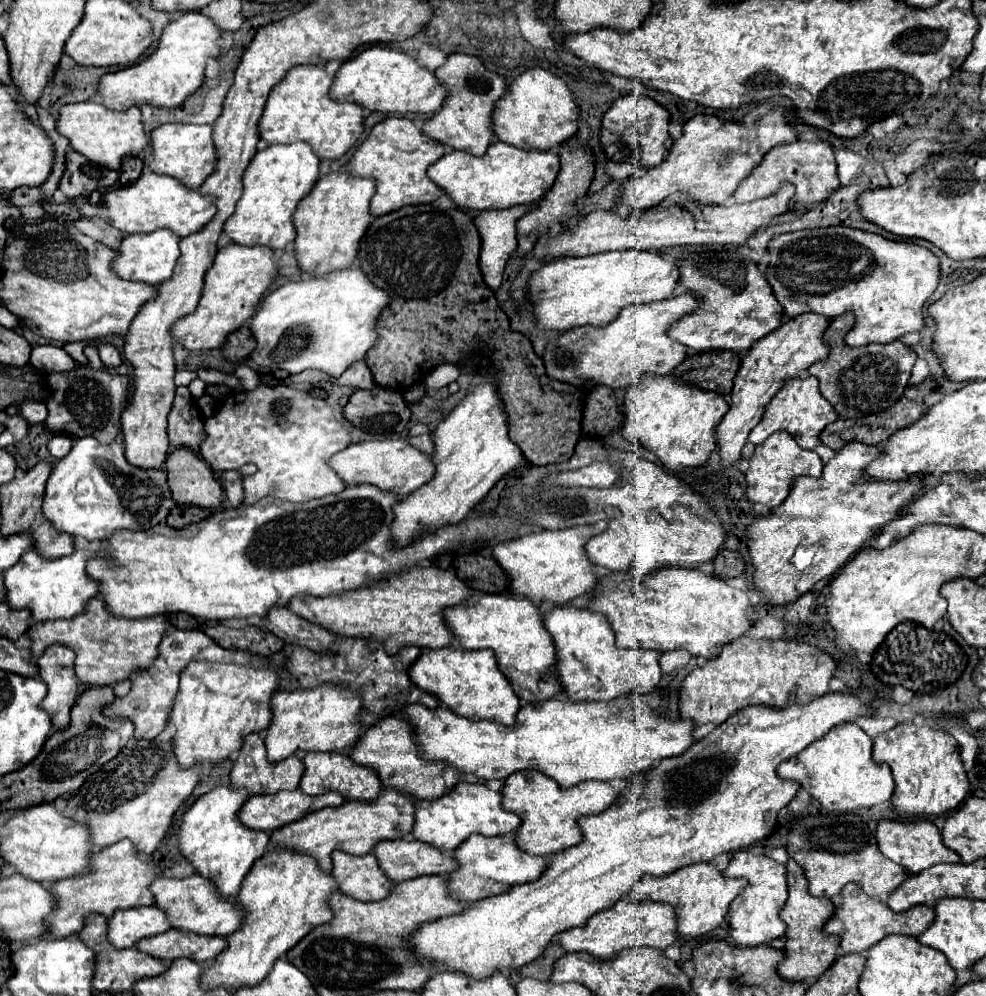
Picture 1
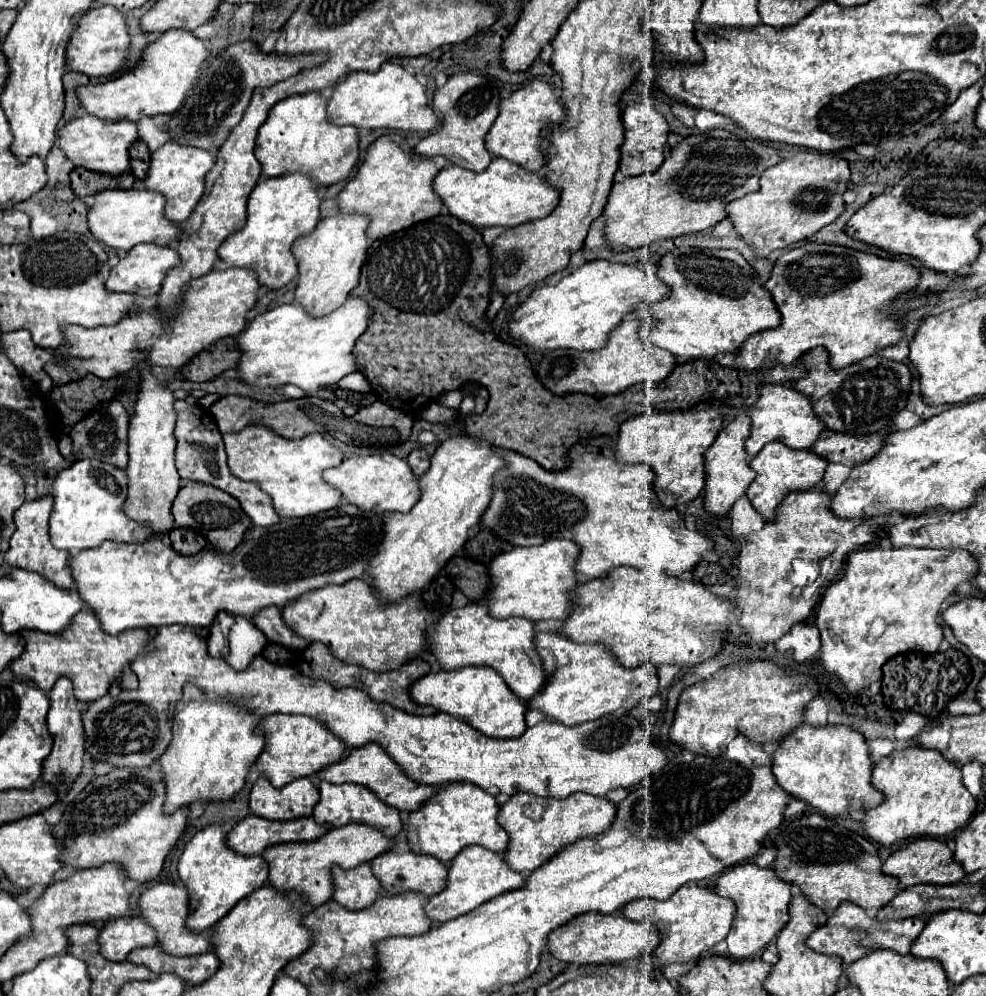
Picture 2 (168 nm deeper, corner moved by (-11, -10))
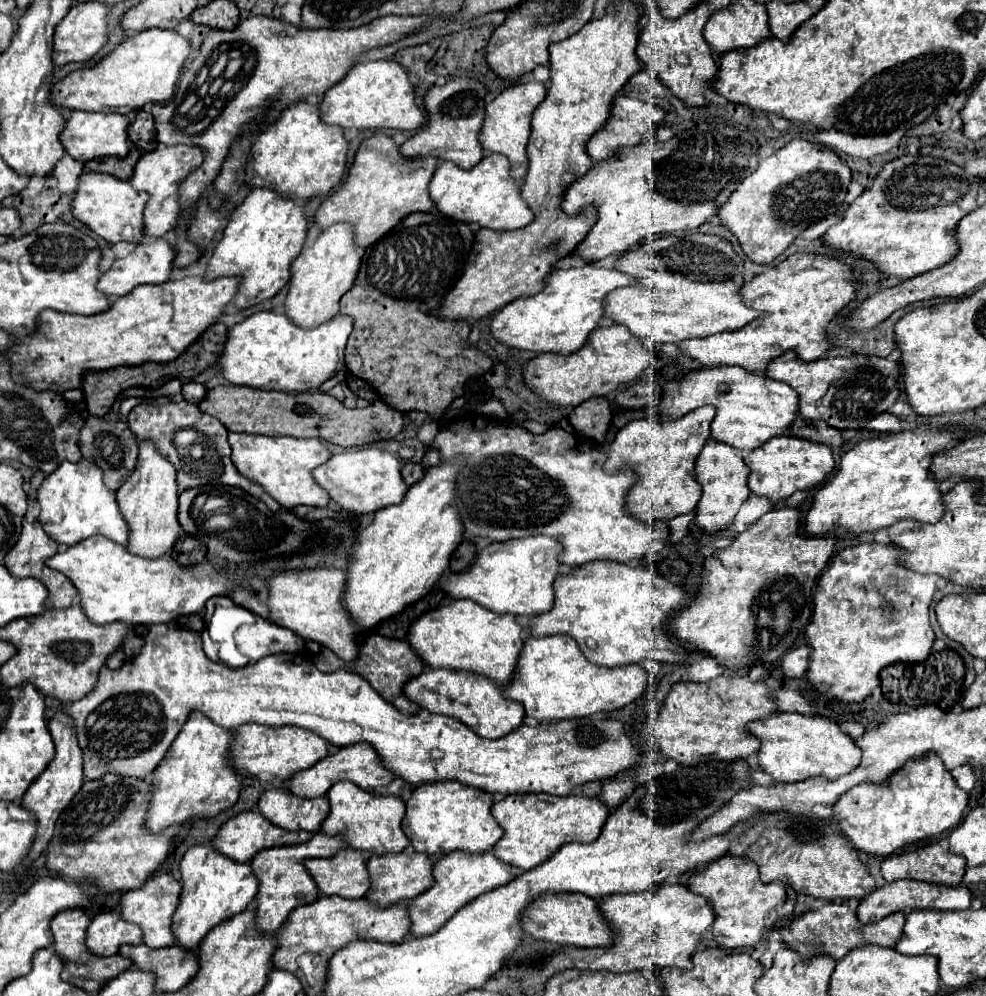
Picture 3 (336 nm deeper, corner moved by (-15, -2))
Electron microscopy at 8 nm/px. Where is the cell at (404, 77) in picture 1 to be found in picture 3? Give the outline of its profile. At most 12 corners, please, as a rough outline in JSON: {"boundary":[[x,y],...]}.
{"boundary":[[356,64],[320,102],[344,128],[418,130],[408,70]]}

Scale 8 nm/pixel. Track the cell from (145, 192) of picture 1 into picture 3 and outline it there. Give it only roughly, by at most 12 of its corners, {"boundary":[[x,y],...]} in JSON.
{"boundary":[[82,174],[72,212],[110,244],[144,238],[146,192]]}

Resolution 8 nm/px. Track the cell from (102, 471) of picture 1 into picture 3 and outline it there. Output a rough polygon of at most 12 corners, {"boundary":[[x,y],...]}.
{"boundary":[[64,460],[38,488],[58,544],[128,544],[116,492],[94,462]]}

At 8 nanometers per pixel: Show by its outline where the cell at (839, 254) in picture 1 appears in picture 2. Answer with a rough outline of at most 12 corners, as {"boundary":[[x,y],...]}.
{"boundary":[[800,242],[764,284],[780,326],[734,368],[794,364],[836,370],[904,336],[888,308],[920,274]]}

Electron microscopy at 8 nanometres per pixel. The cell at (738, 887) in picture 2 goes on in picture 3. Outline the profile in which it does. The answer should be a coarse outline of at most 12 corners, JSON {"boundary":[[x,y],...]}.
{"boundary":[[722,856],[690,890],[716,910],[722,948],[756,946],[794,916],[796,892],[752,860]]}

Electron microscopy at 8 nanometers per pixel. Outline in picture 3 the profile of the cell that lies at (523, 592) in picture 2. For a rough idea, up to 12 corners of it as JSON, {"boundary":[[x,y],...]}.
{"boundary":[[492,542],[440,586],[496,614],[550,612],[562,544]]}

